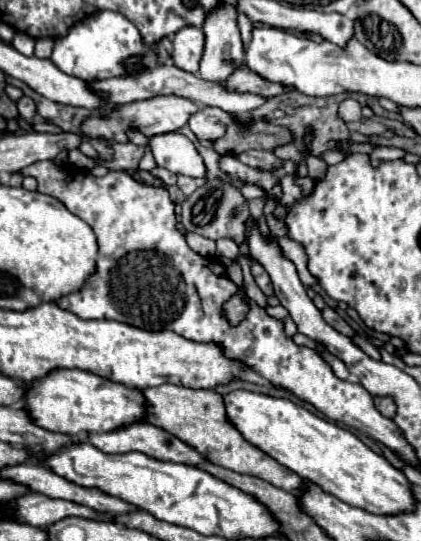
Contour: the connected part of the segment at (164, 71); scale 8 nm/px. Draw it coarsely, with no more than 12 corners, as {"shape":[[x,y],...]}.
{"shape":[[174,65],[88,85],[108,105],[178,95],[244,115],[266,101]]}

